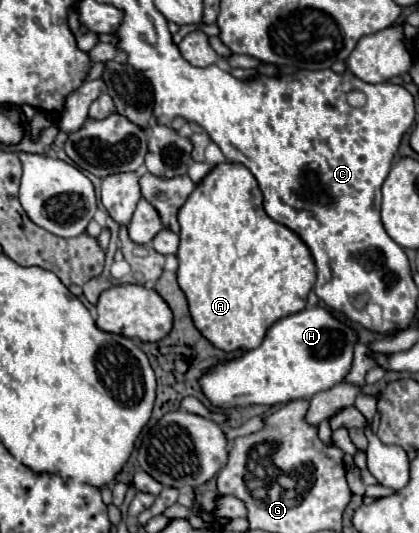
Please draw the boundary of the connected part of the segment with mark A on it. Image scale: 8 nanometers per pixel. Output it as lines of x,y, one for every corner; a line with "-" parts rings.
217,164
179,210
179,224
181,246
177,252
177,284
189,302
195,328
215,348
223,352
253,350
263,342
271,324
307,306
307,294
315,284
315,262
311,252
295,232
273,222
265,214
257,180
245,166

